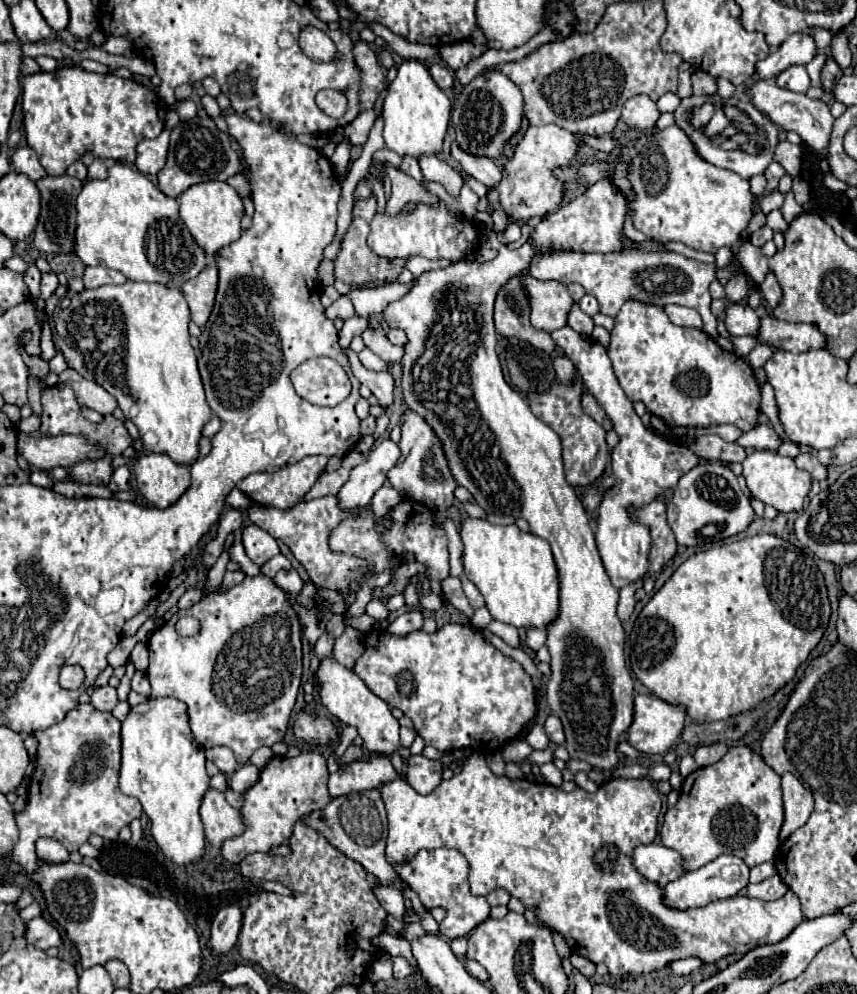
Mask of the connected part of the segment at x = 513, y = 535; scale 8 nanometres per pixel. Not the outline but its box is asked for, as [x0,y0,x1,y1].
[460,517,558,629]

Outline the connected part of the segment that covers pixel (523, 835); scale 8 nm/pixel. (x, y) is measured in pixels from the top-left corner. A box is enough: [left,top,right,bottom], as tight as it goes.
[382,753,802,977]

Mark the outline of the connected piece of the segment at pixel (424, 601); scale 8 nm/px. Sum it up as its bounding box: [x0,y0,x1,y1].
[420,592,443,611]

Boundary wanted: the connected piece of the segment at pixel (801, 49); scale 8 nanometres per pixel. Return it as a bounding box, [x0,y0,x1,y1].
[748,33,818,85]

